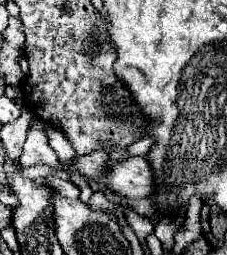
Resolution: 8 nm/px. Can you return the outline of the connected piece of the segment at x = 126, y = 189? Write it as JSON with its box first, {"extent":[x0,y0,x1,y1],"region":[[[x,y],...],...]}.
{"extent":[70,151,154,197],"region":[[[104,151],[72,157],[70,169],[124,197],[148,197],[154,191],[152,171],[146,157],[128,157],[112,163]]]}

